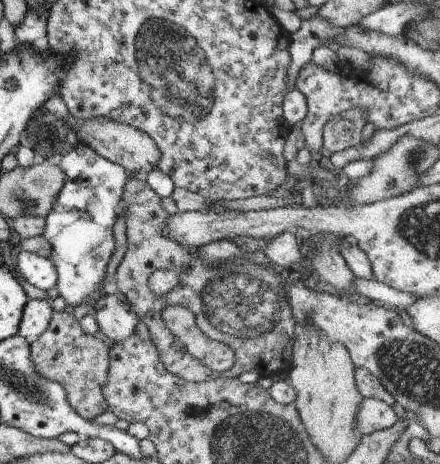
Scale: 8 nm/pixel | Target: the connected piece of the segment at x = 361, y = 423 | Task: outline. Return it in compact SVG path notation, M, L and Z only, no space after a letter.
M362 398L355 416L355 432L362 436L385 430L395 424L395 412L388 404L376 398Z

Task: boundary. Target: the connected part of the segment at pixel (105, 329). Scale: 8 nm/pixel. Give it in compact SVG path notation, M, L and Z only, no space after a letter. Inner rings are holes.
M103 294L93 304L91 316L97 323L98 335L109 343L117 344L134 334L137 324L136 314L123 294Z

